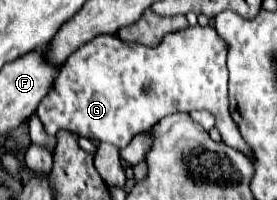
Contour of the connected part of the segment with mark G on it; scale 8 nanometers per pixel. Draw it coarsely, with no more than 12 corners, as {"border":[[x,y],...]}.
{"border":[[213,26],[77,48],[36,114],[125,148],[175,112],[229,116]]}

